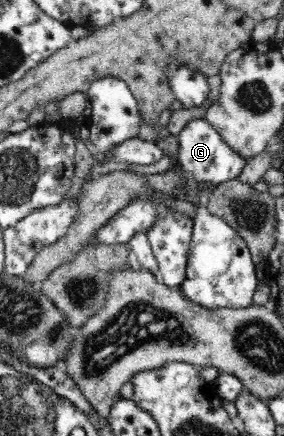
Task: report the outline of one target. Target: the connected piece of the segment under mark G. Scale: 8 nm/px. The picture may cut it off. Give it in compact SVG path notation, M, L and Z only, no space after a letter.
M191 120L178 134L180 149L176 158L173 158L173 166L185 167L189 175L196 180L210 180L210 182L223 182L233 179L237 175L246 160L229 151L229 147L219 140L218 133L204 120Z

